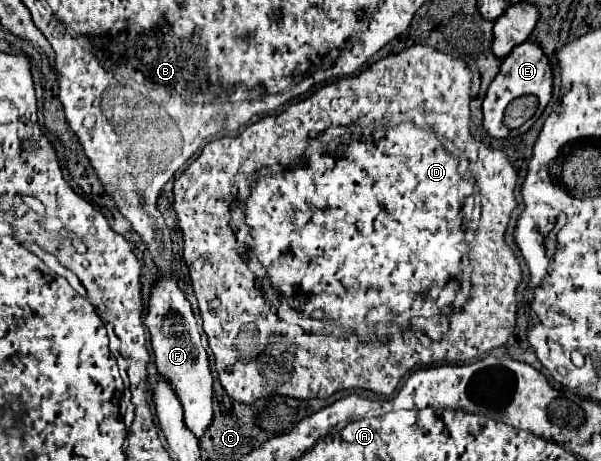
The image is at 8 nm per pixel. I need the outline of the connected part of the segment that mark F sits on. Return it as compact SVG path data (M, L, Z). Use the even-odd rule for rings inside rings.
M157 272L155 282L149 292L145 326L151 332L151 346L155 352L157 370L173 384L179 394L179 402L185 410L185 424L187 428L201 438L205 428L213 420L213 378L207 364L207 352L201 346L201 334L197 328L195 314L191 310L189 300L185 298L183 290L177 286L175 278L167 278L163 272Z

